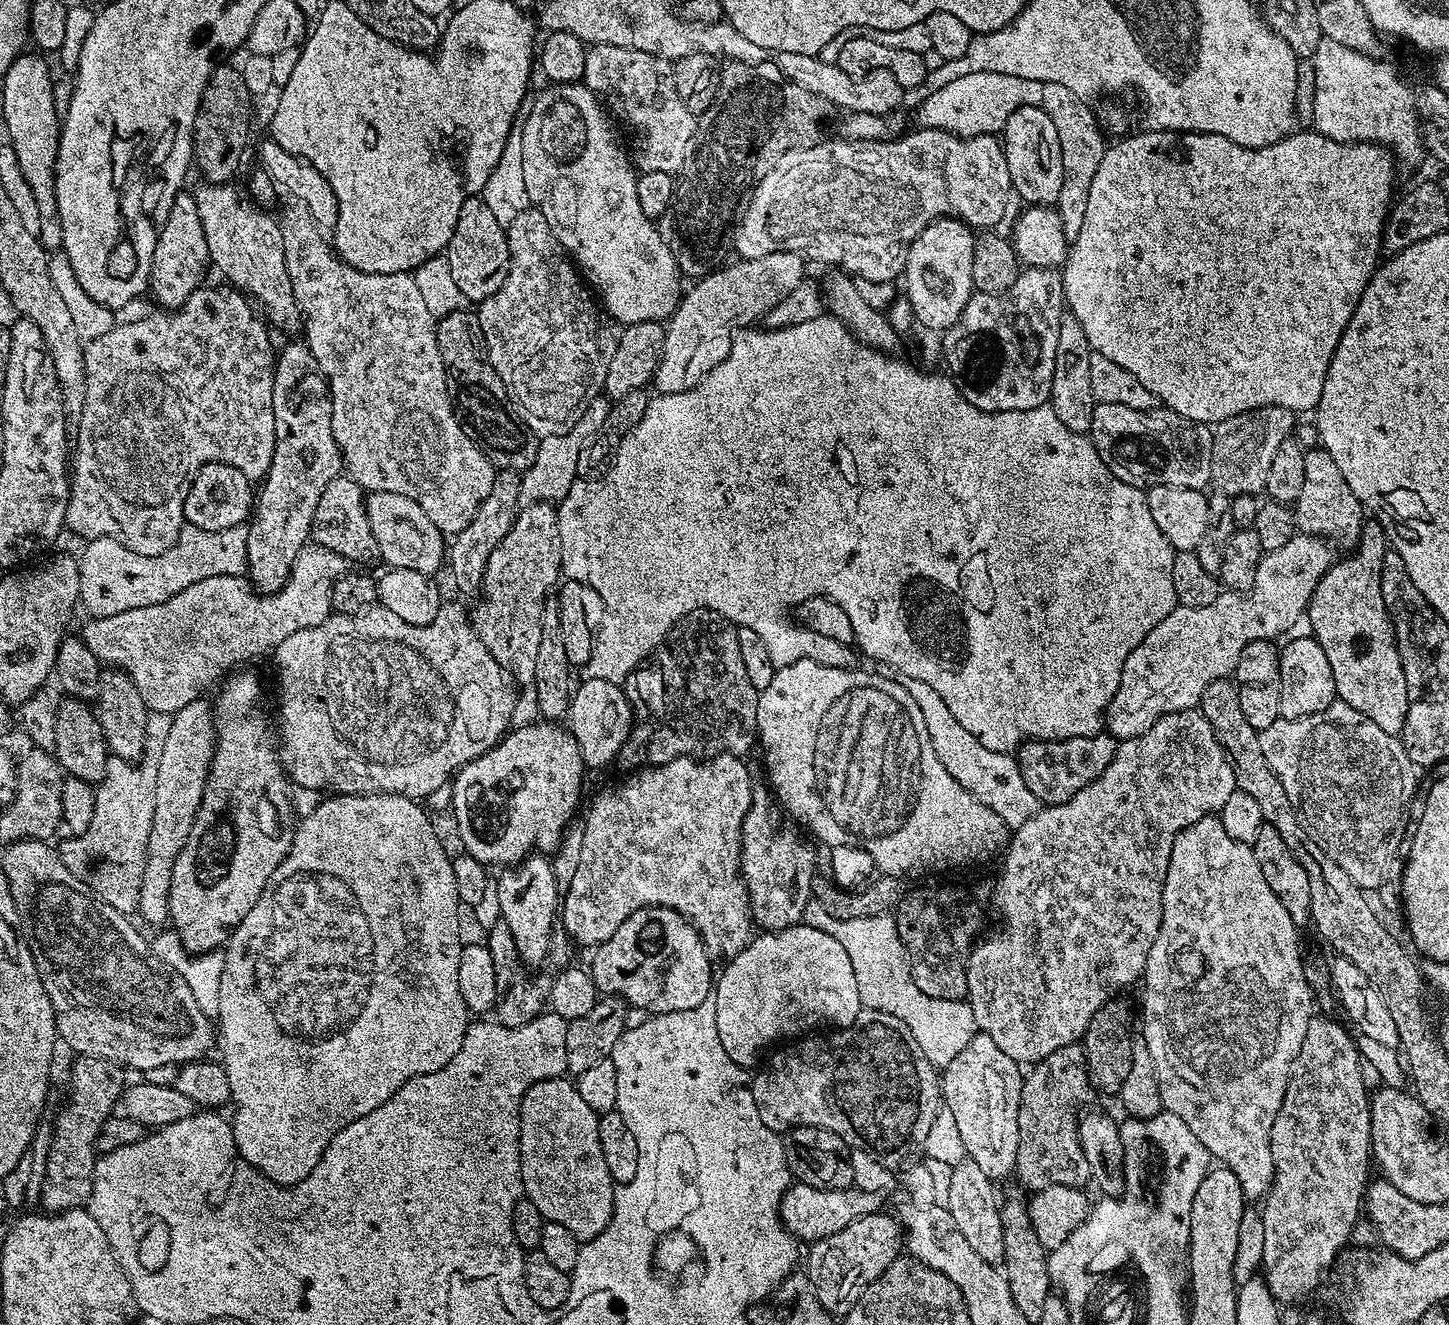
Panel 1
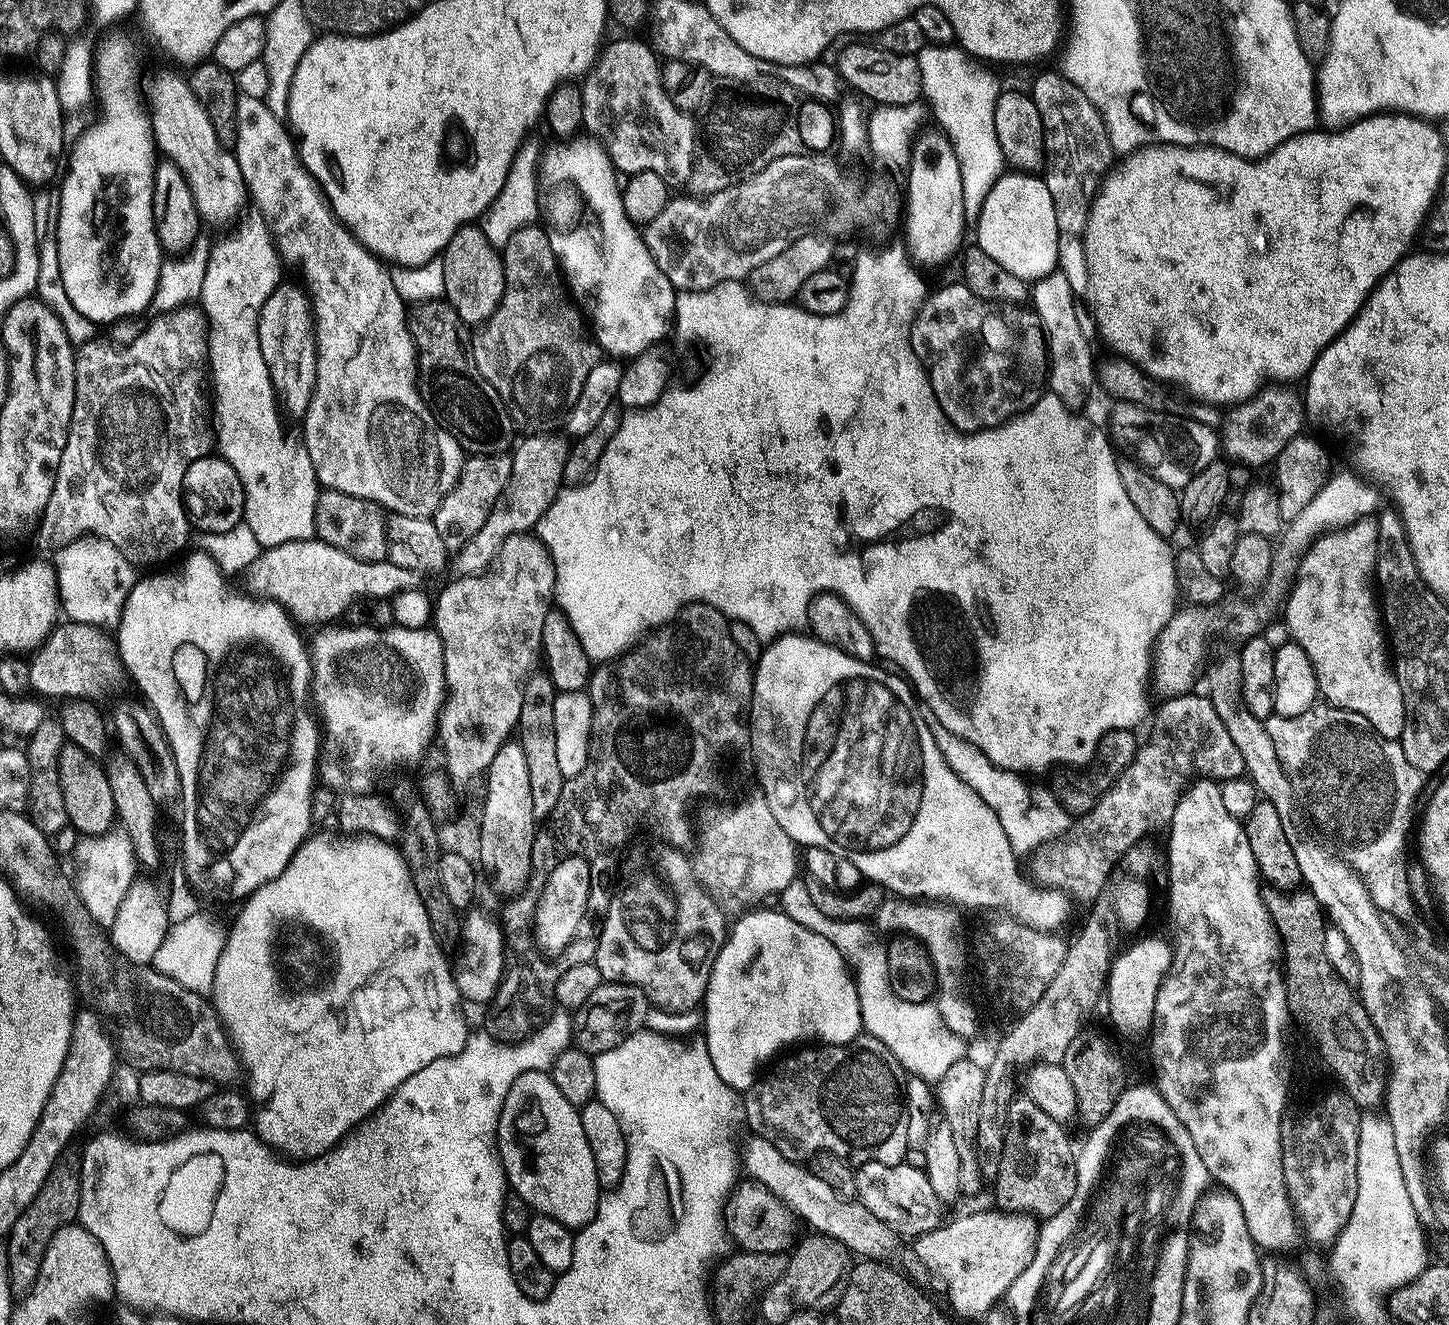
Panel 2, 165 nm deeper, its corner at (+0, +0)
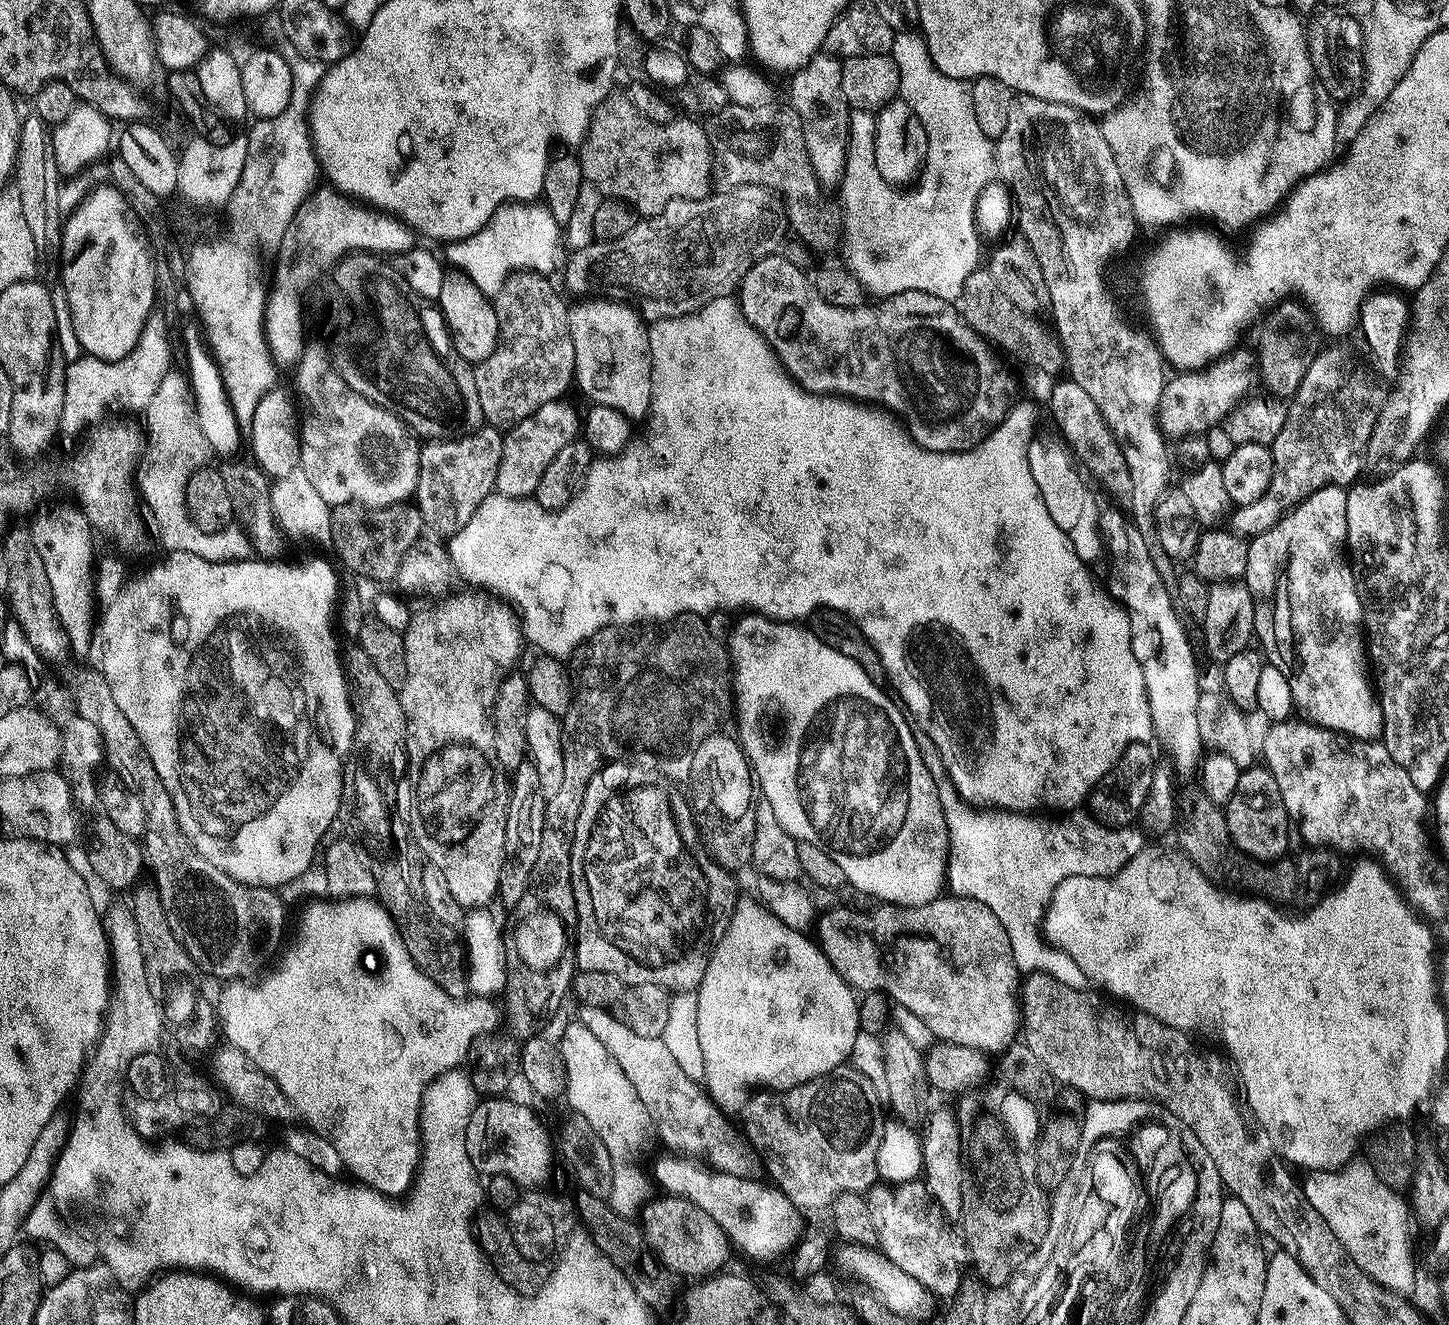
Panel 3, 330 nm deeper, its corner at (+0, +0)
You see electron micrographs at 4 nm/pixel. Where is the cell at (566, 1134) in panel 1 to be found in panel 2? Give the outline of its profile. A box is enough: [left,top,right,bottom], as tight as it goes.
[495,1071,602,1230]

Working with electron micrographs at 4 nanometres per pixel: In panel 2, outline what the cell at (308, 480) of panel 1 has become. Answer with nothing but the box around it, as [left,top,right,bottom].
[258,282,316,418]

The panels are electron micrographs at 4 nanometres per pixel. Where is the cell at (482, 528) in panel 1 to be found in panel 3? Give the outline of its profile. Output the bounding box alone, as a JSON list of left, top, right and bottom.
[414,426,504,538]

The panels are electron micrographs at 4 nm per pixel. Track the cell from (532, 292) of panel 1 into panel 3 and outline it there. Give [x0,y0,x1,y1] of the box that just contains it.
[475,270,576,430]

